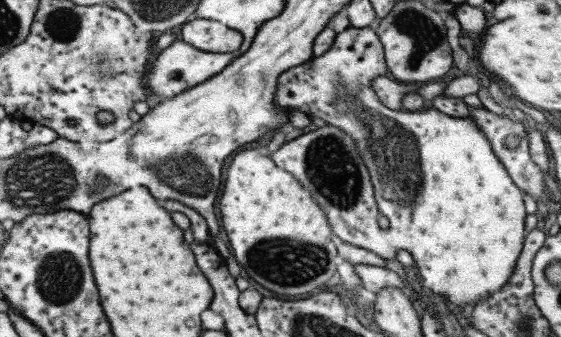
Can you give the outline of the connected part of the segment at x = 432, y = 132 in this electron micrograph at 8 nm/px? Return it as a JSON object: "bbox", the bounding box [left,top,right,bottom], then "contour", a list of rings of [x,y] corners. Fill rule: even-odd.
{"bbox":[274,26,527,308],"contour":[[[373,26],[350,27],[335,37],[331,48],[327,52],[324,52],[323,55],[313,57],[308,62],[290,68],[289,71],[282,72],[281,78],[278,79],[277,92],[274,98],[276,107],[280,110],[281,114],[283,111],[289,113],[291,110],[297,109],[311,118],[312,116],[317,116],[325,120],[327,124],[334,124],[352,136],[359,149],[361,159],[368,168],[372,185],[374,186],[374,197],[379,208],[378,211],[389,220],[388,234],[399,249],[407,250],[407,252],[412,254],[413,260],[423,277],[423,284],[427,292],[443,295],[447,300],[459,306],[473,308],[478,303],[478,300],[486,299],[490,294],[497,292],[503,285],[506,285],[511,274],[513,274],[517,259],[523,248],[524,236],[526,235],[525,217],[527,212],[523,204],[523,191],[512,181],[506,168],[494,154],[489,139],[484,135],[484,132],[480,131],[471,115],[466,118],[451,117],[441,113],[441,111],[430,104],[425,109],[416,112],[396,111],[383,106],[379,102],[374,88],[371,88],[371,81],[376,76],[385,77],[387,69],[383,45],[377,34],[375,34]]]}

